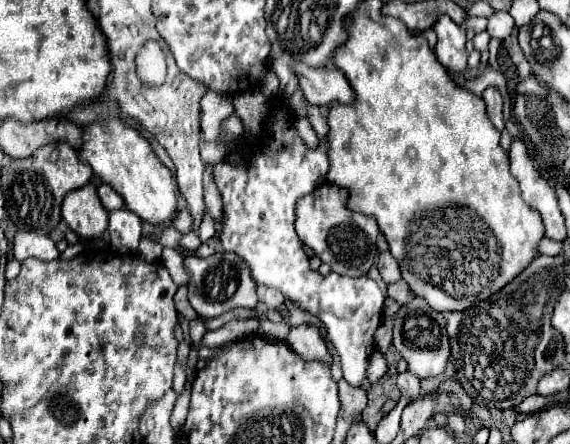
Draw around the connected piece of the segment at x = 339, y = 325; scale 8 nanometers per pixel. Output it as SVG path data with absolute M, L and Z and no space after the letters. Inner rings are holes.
M284 111L270 117L264 123L258 145L252 147L246 167L230 167L226 161L212 167L226 209L222 247L246 259L256 283L282 291L292 301L298 301L300 309L312 315L316 311L316 317L328 329L328 339L340 357L346 383L362 387L368 363L376 351L374 333L382 321L384 295L368 277L346 279L334 273L322 277L318 271L312 271L302 251L302 241L294 231L296 201L316 187L316 179L326 175L328 167L330 157L326 143L318 143L310 149L298 139Z

